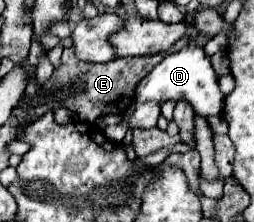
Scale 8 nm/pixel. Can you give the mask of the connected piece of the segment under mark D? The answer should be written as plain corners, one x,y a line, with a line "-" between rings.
189,44
187,48
169,54
161,64
157,64
141,82
139,88
135,88
135,104
143,104
143,102
159,102
163,104
165,100
187,100
193,110
203,116
219,116
223,112
223,100
225,96
219,90
217,84
217,74
211,68
209,56
203,52
201,46
193,46

